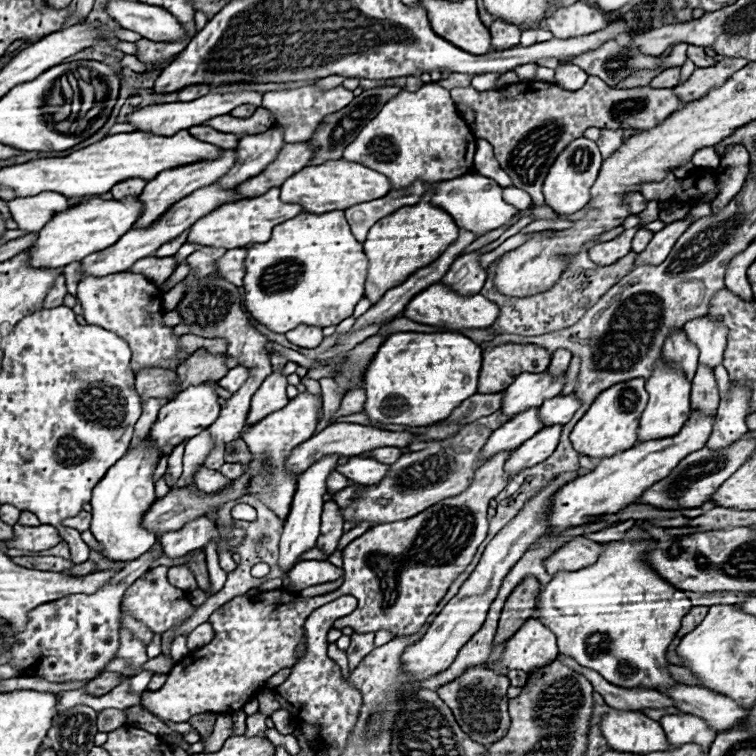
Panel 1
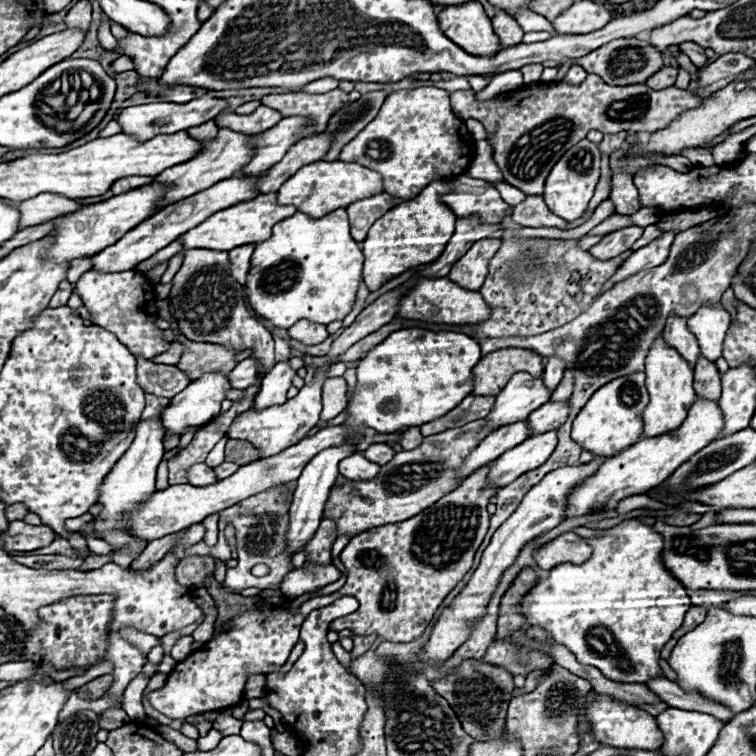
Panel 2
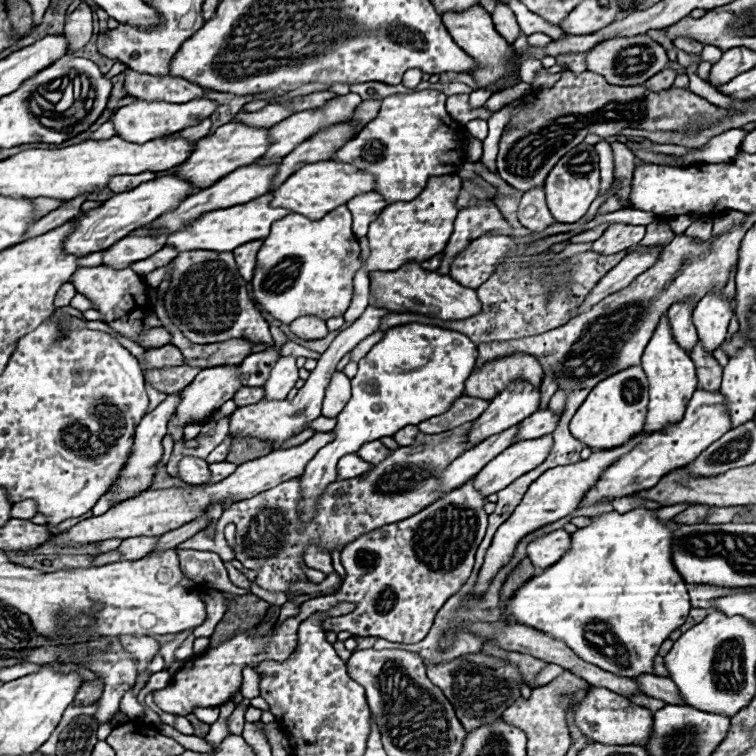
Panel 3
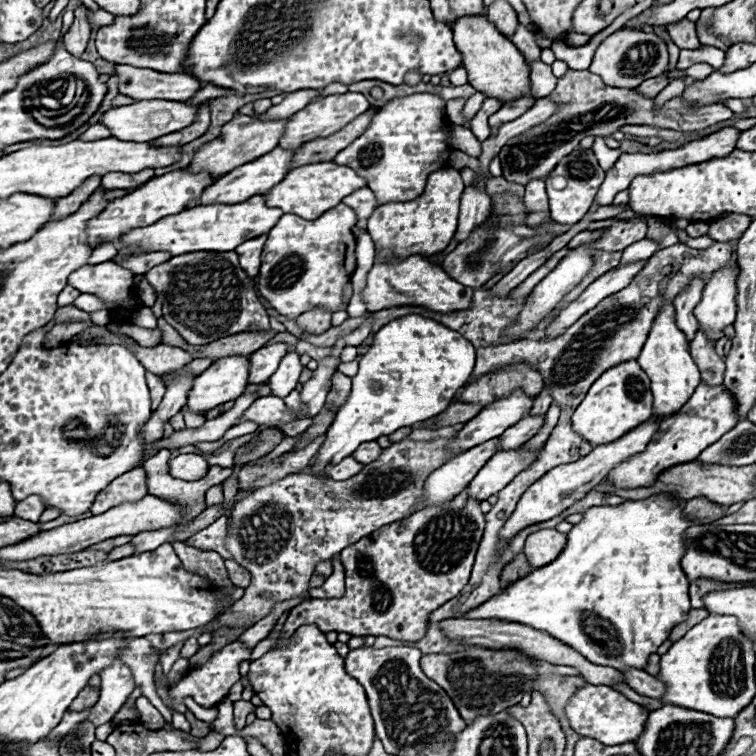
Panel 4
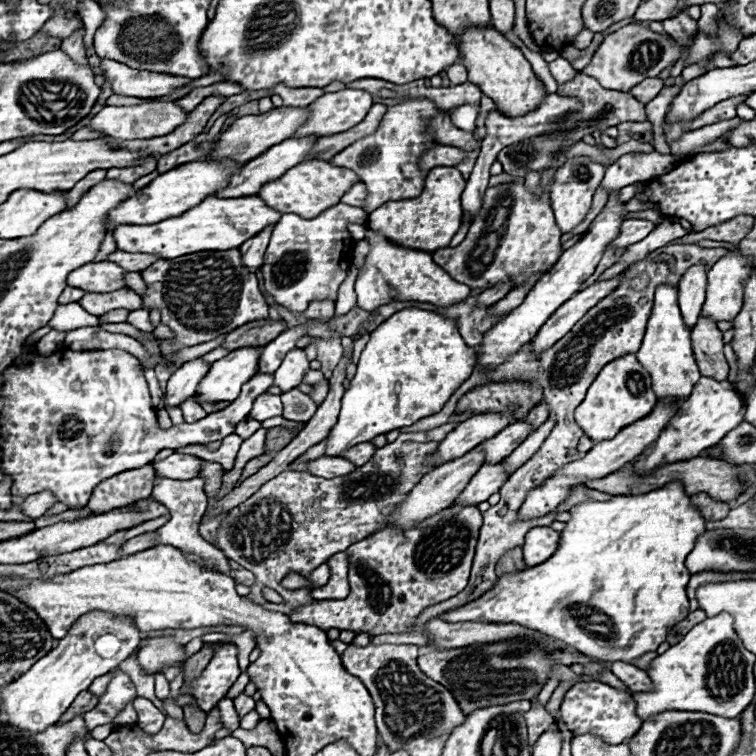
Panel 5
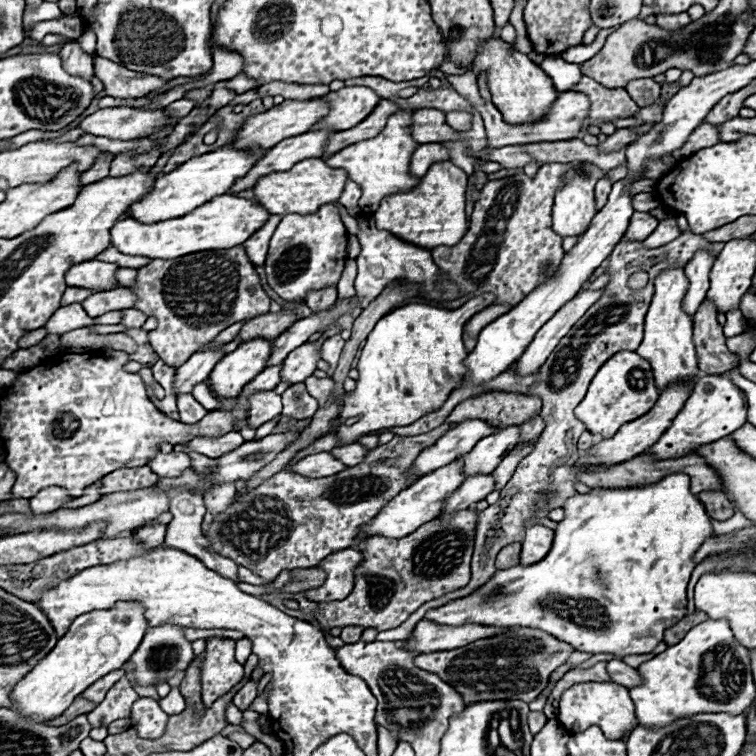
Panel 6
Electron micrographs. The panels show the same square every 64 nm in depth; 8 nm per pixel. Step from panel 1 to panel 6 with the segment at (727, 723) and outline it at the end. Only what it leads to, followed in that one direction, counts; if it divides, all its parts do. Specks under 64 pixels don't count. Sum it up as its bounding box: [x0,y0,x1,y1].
[608,660,642,688]

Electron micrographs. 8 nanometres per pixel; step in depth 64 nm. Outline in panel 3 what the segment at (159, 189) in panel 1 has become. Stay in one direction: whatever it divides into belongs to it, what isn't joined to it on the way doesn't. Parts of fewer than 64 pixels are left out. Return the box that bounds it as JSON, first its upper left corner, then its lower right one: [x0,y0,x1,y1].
[172,122,270,188]

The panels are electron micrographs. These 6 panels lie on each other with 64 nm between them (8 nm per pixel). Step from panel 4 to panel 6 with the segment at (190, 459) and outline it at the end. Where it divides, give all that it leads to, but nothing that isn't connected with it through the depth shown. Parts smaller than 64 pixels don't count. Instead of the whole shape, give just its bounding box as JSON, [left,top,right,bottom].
[150,450,190,476]

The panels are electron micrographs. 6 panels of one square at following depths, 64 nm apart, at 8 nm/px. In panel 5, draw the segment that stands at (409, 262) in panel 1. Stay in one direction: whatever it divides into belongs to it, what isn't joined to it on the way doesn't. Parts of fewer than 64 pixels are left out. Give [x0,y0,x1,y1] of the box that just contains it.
[368,166,466,252]

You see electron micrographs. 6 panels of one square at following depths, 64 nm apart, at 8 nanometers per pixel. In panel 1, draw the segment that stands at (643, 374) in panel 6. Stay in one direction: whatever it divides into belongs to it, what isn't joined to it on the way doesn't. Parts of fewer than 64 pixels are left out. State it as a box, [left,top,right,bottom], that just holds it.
[570,380,648,458]

